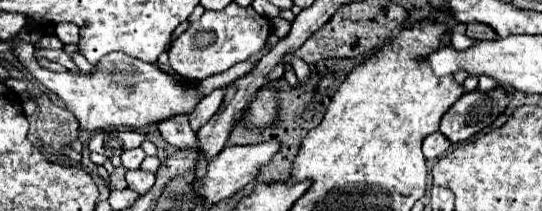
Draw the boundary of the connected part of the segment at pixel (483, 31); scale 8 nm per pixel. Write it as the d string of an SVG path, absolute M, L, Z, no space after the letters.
M470 23L468 29L466 29L466 35L470 39L476 39L476 41L482 41L482 39L496 39L498 35L494 33L494 29L490 29L488 25L478 25L478 23Z

